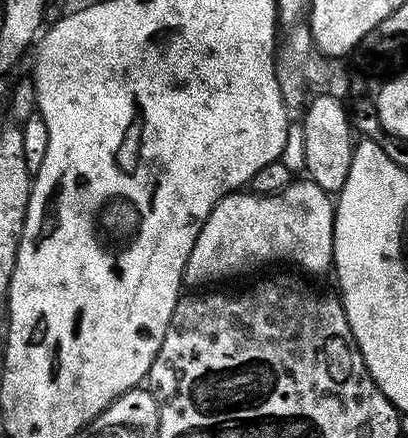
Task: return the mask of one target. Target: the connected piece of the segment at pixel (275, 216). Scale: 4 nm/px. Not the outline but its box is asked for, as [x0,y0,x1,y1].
[183,181,335,288]

